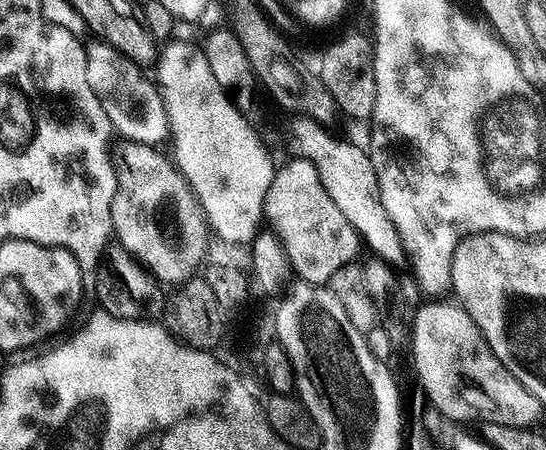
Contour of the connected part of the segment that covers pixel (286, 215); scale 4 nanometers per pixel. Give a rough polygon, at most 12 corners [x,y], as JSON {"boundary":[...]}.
{"boundary":[[289,157],[272,175],[264,218],[295,277],[331,283],[362,239]]}

